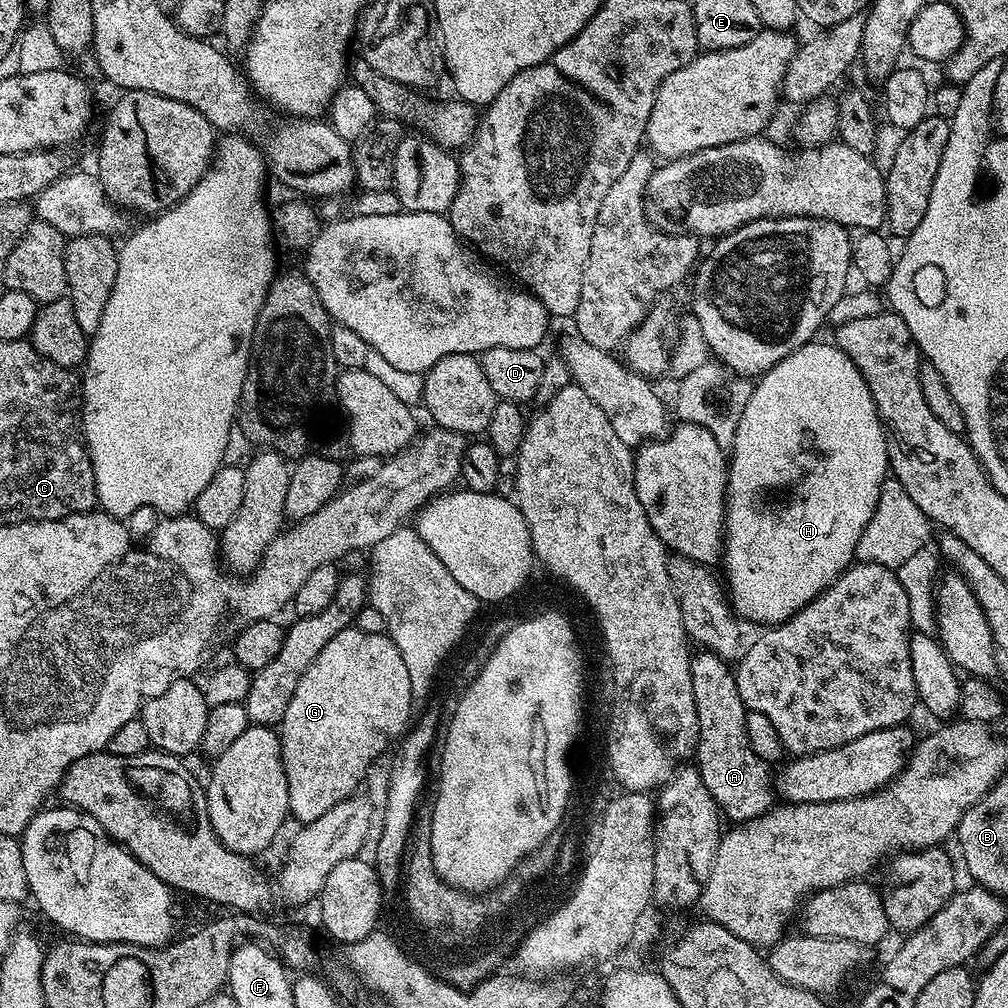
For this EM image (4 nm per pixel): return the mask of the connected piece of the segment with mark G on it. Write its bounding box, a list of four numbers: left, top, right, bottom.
[278,626,413,825]

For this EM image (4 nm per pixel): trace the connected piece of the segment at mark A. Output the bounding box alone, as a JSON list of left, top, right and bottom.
[690,651,774,822]

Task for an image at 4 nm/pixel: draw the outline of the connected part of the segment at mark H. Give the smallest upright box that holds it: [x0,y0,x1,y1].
[722,342,890,626]

